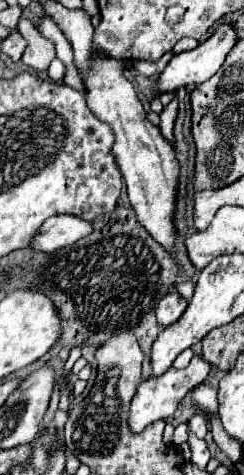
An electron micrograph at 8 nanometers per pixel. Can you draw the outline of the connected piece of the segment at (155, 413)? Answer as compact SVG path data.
M195 353L189 367L187 369L169 369L163 377L153 377L153 379L147 379L143 381L139 387L137 387L137 393L131 401L131 411L129 411L129 429L131 433L141 433L147 425L159 421L159 419L167 419L175 413L179 401L199 383L203 383L207 379L211 371L211 363L203 359L201 353Z

